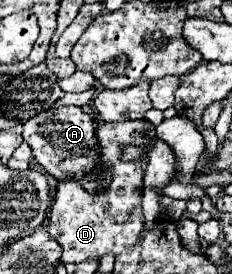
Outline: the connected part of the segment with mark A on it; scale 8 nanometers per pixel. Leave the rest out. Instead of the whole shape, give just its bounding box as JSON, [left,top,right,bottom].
[23,106,109,192]

